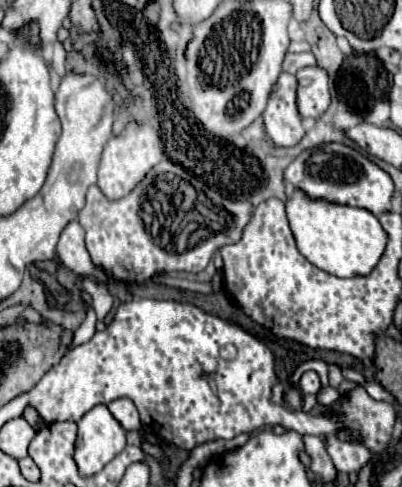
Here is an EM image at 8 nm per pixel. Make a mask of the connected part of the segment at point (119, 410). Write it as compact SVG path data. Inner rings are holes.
M117 398L113 402L109 402L107 406L111 410L111 414L121 422L121 426L125 430L139 430L141 422L139 422L139 414L135 404L129 398Z

